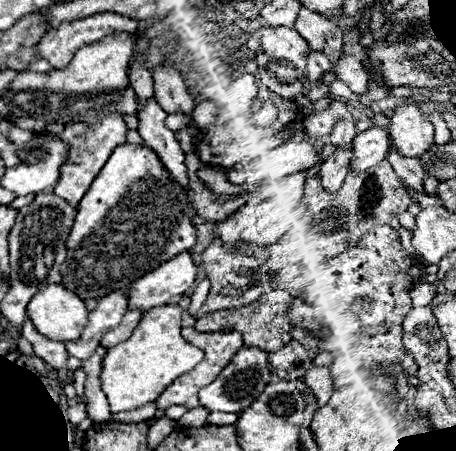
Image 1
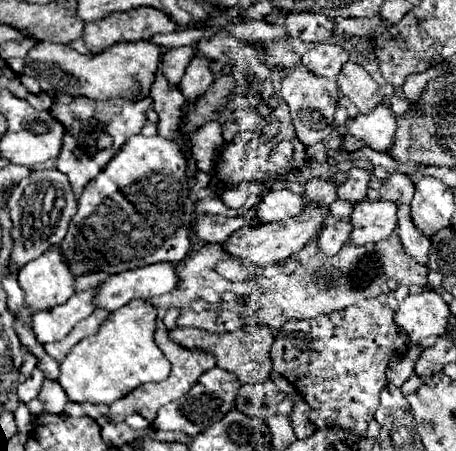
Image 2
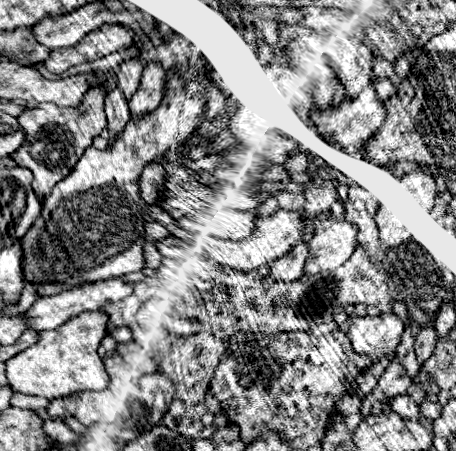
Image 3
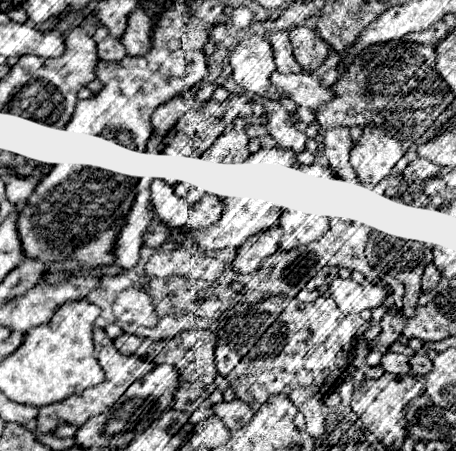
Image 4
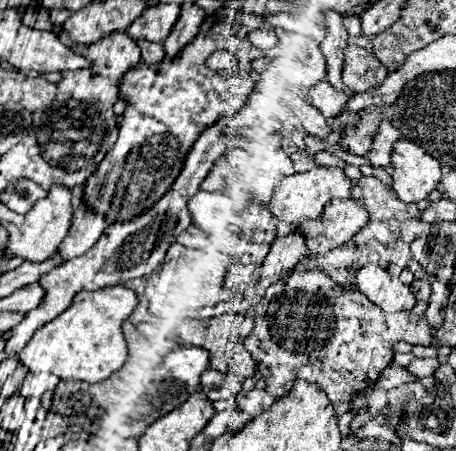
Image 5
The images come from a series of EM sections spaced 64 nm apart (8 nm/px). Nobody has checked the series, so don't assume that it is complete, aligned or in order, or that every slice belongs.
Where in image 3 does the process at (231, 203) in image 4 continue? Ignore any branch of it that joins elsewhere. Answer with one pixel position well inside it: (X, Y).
(277, 235)

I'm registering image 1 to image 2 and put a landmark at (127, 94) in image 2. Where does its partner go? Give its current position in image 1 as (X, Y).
(102, 102)

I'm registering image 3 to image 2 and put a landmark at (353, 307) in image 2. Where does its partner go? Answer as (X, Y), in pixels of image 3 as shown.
(304, 333)

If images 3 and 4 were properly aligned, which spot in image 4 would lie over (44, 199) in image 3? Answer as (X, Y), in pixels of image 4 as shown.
(21, 199)

